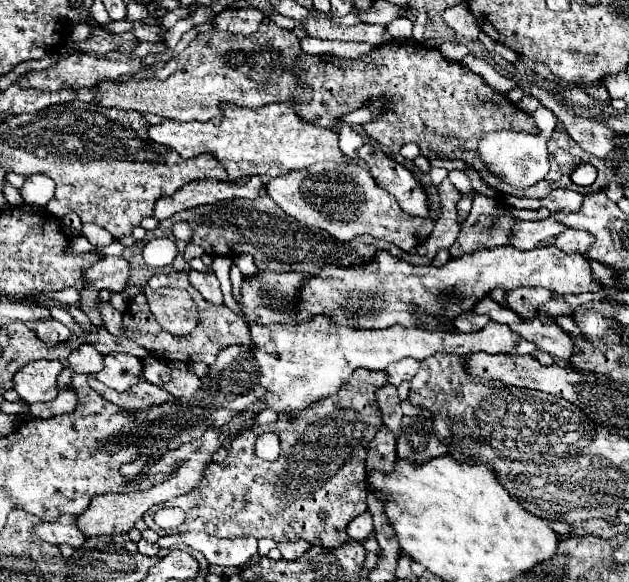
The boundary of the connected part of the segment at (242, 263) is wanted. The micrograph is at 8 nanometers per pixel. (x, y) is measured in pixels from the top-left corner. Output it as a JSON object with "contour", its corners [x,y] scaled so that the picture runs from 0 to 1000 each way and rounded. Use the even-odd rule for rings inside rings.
{"contour":[[[378,438],[375,445],[372,445],[372,455],[382,462],[382,469],[388,473],[388,476],[404,476],[407,469],[410,469],[410,462],[404,459],[404,448],[397,445],[397,438]]]}

